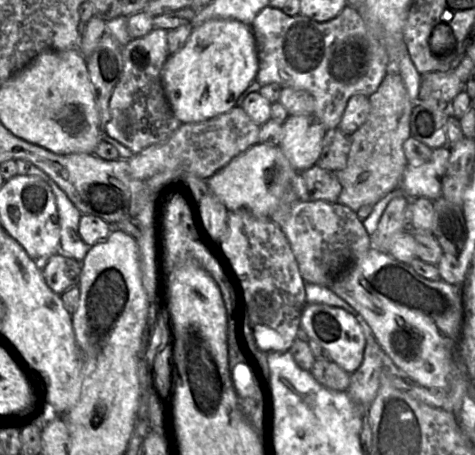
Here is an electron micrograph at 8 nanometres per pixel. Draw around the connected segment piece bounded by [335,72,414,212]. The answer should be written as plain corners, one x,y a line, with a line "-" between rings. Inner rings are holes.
399,72
387,73
369,100
371,108
365,122
350,135
347,165
335,172
342,187
337,202
354,212
365,205
374,206
398,187
408,165
403,143
411,136
410,115
414,102

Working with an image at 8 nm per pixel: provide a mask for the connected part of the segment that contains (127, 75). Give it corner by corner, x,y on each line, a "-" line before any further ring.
154,28
145,36
131,39
122,48
123,71
110,99
111,119
106,125
106,133
135,154
151,145
166,142
182,124
171,109
161,81
162,68
170,56
167,44
168,31

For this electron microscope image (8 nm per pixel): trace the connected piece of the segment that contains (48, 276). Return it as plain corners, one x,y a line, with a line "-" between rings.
56,253
41,262
42,274
47,285
60,296
79,283
81,267
81,262
62,253

